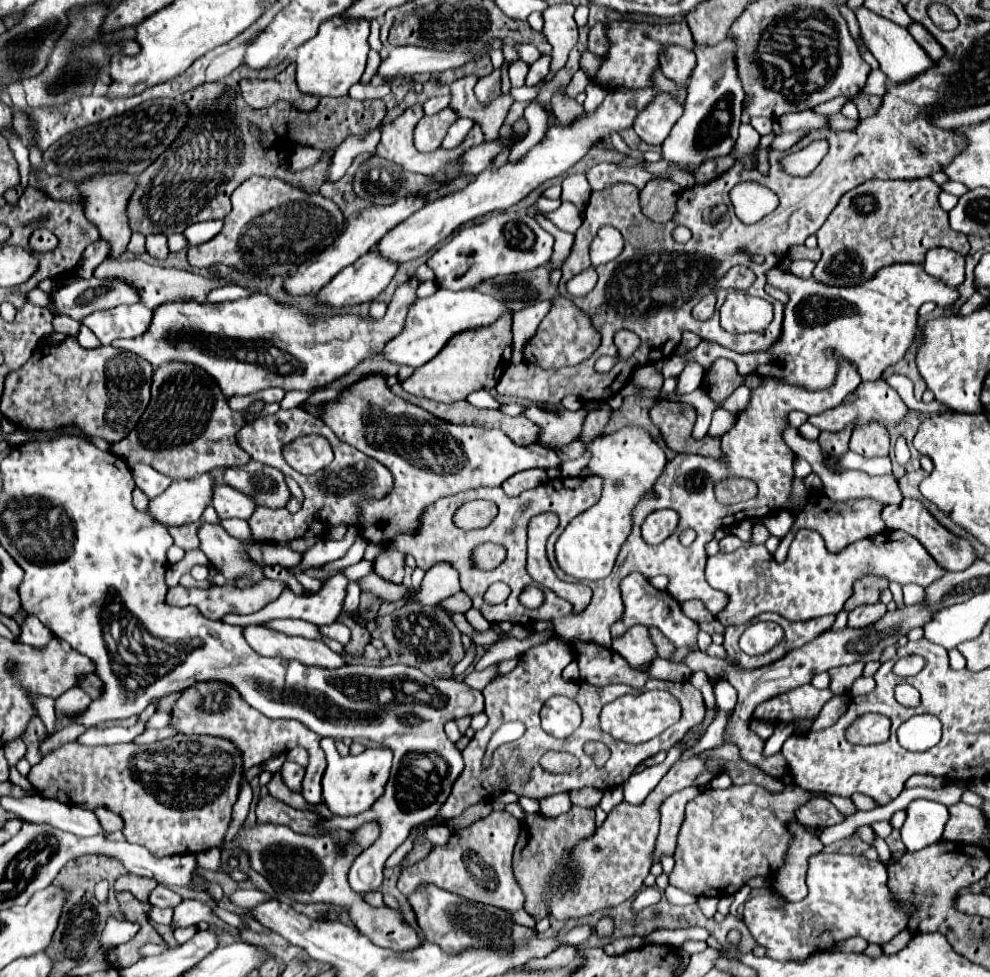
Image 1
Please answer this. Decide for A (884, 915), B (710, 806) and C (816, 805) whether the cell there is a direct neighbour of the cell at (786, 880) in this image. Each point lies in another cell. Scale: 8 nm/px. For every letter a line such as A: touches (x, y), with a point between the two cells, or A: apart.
A: touches (806, 882)
B: touches (787, 848)
C: touches (805, 824)

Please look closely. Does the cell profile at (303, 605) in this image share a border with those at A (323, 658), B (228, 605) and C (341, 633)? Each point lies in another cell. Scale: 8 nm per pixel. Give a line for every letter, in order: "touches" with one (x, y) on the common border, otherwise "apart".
A: touches (253, 623)
B: touches (257, 610)
C: touches (326, 624)

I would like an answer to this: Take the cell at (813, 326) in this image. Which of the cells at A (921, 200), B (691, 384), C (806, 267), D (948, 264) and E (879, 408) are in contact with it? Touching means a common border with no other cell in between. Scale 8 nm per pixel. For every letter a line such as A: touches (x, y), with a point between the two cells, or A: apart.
A: touches (865, 280)
B: touches (699, 363)
C: touches (799, 276)
D: touches (937, 278)
E: touches (871, 380)

